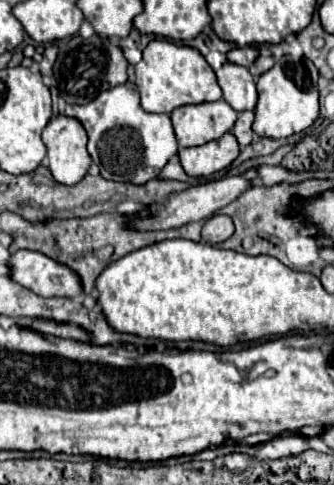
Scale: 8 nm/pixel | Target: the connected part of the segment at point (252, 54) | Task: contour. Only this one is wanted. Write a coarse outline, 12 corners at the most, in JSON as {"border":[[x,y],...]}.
{"border":[[238,47],[228,61],[250,67],[258,57],[256,47]]}

